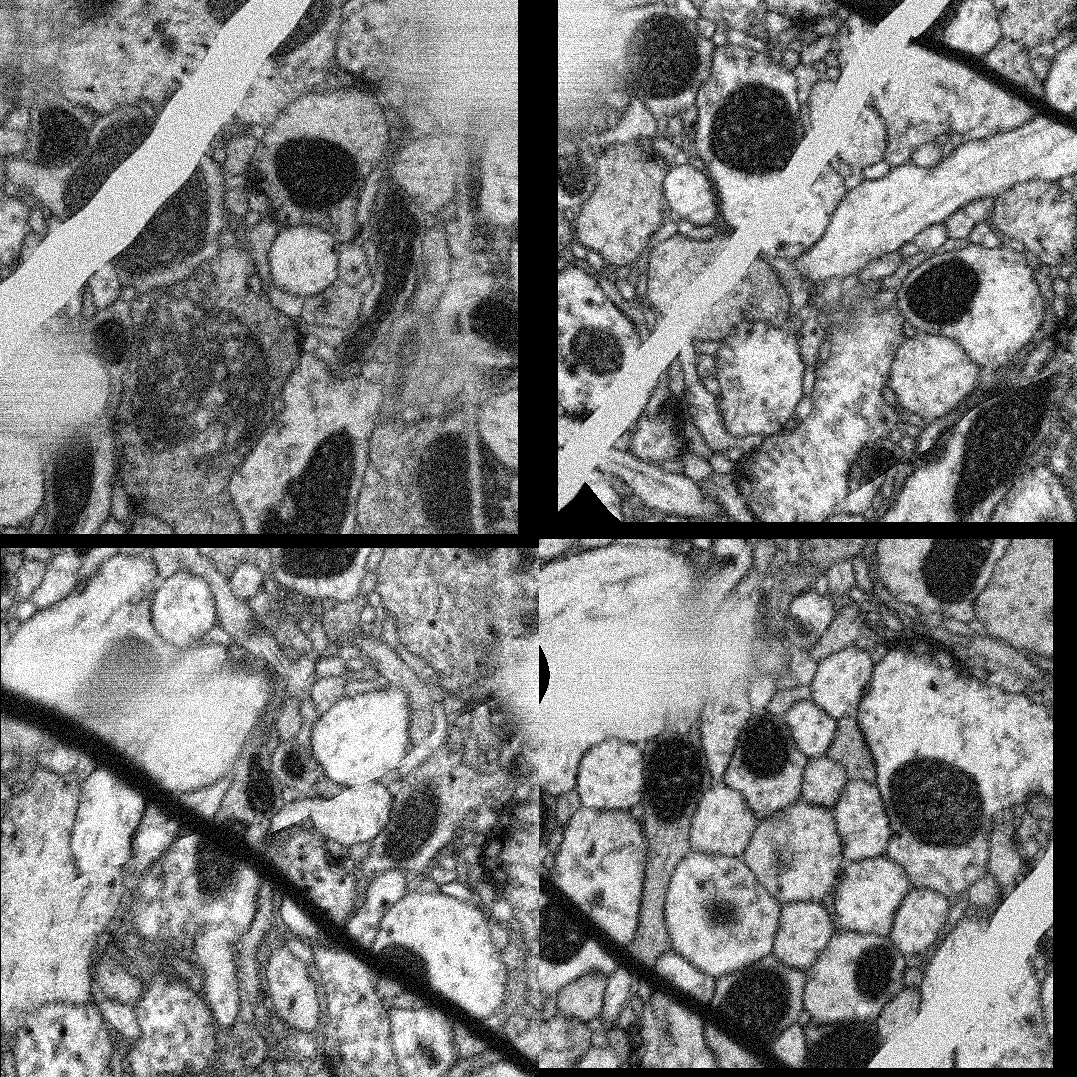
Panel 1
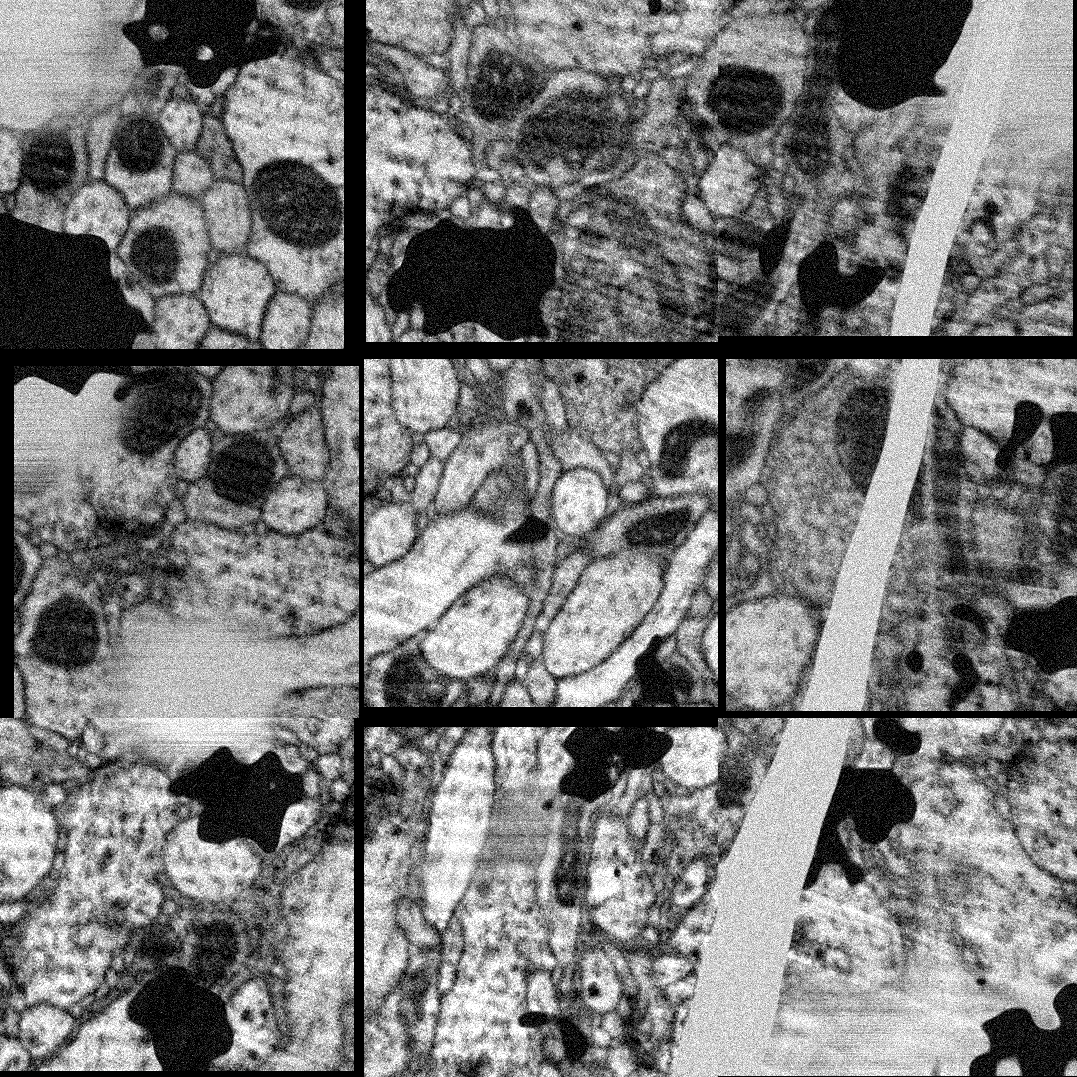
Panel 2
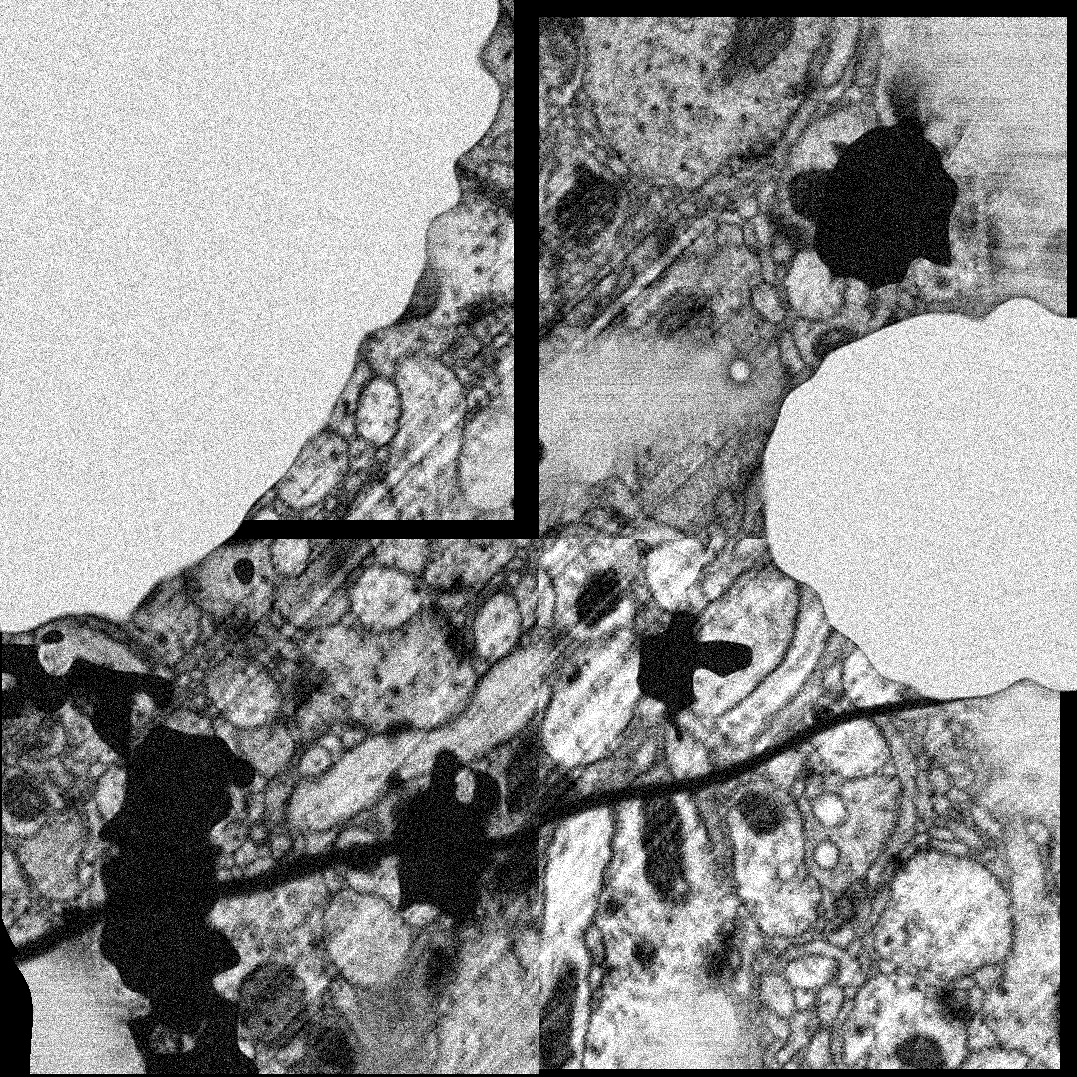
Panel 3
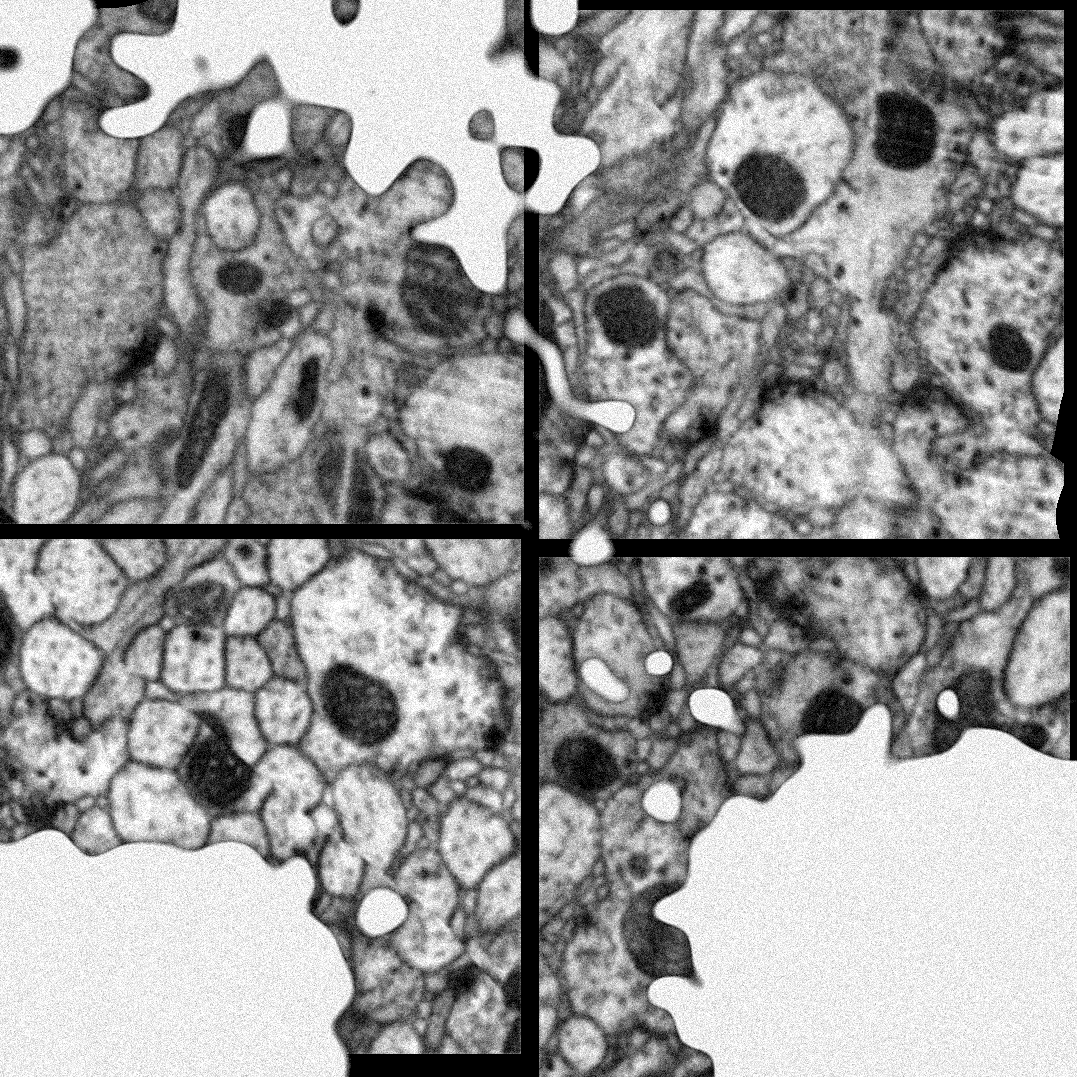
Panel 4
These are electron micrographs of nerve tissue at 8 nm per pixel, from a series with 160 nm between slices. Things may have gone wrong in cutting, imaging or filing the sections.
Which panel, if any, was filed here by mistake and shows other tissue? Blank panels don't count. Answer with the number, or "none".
none

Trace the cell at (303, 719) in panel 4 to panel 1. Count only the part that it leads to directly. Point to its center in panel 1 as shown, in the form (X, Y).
(861, 821)

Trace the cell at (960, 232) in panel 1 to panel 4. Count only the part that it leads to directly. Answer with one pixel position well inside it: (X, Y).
(758, 755)

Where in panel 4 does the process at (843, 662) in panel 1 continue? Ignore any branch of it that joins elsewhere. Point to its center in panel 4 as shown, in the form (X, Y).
(297, 552)

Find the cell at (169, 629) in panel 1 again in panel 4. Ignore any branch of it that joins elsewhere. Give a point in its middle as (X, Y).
(45, 495)

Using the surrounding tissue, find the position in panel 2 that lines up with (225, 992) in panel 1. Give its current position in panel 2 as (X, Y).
(529, 964)

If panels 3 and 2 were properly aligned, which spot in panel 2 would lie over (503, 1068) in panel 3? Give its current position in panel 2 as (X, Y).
(330, 1033)

